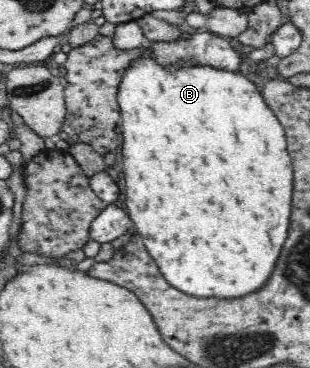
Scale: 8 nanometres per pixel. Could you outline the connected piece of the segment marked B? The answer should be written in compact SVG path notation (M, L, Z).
M142 48L141 56L124 68L116 94L121 113L122 161L119 166L125 178L125 206L127 214L135 223L144 245L157 262L161 274L170 285L187 294L199 297L232 299L263 286L273 270L281 246L287 236L291 212L293 169L285 130L273 109L265 102L261 90L241 71L229 71L207 64L159 64L154 52Z

